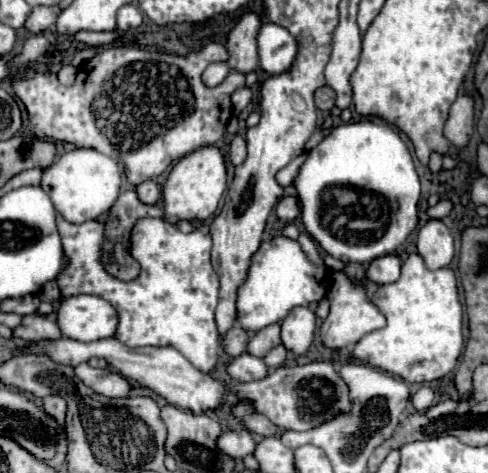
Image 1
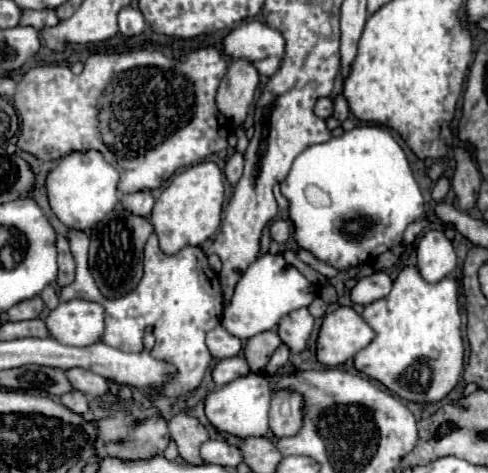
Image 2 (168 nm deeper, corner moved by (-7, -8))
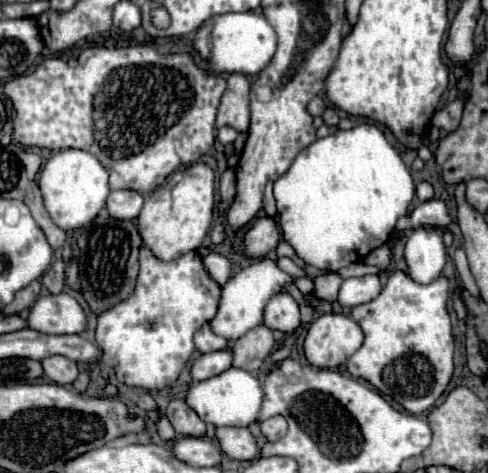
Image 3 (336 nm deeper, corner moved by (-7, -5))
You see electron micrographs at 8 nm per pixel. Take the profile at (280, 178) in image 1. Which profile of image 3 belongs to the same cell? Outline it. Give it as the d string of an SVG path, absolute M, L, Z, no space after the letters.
M267 183L267 187L265 187L263 211L265 211L269 217L275 217L275 215L277 215L277 207L275 207L275 199L273 199L273 183Z

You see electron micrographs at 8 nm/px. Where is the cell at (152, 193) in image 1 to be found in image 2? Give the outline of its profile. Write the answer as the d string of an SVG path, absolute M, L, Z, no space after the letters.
M135 192L135 194L125 194L123 196L123 206L129 212L135 212L137 216L151 216L151 208L155 206L155 198L151 192Z

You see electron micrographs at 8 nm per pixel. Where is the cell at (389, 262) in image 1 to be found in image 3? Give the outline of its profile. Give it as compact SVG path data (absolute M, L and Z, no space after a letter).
M363 275L363 277L349 277L339 287L337 303L341 307L357 307L375 299L381 293L381 283L377 275Z

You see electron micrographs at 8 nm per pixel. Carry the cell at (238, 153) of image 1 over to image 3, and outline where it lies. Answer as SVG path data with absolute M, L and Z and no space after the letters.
M227 169L221 175L221 185L219 185L219 193L221 193L221 203L219 203L219 215L225 213L225 209L231 205L231 201L235 199L235 173L231 169Z

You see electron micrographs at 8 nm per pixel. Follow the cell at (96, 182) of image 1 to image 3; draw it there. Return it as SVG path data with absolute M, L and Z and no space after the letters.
M63 149L55 153L39 173L39 189L43 193L43 205L47 205L47 213L53 223L61 229L79 229L91 223L97 213L105 207L109 195L109 175L99 163L99 159L81 149Z

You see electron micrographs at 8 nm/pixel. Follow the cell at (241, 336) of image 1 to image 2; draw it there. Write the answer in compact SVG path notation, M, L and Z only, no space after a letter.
M221 324L215 326L209 334L207 334L207 344L209 344L209 352L213 354L213 358L223 360L223 358L233 358L239 356L243 352L243 342L229 334Z

